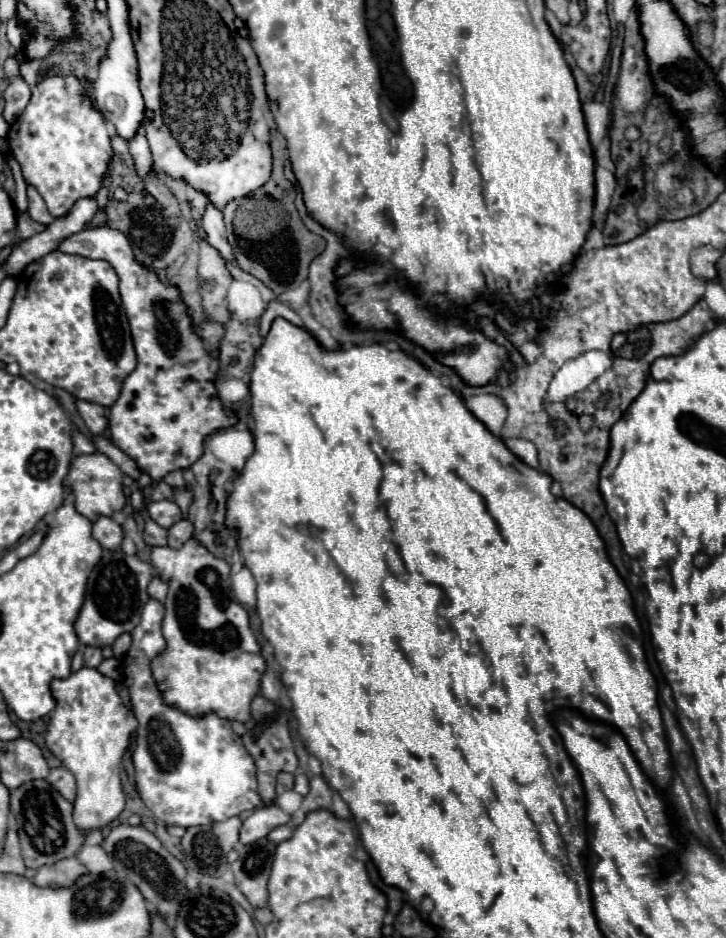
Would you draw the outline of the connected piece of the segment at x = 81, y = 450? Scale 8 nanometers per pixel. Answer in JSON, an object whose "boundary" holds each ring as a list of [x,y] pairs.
{"boundary":[[[76,433],[74,435],[74,455],[84,455],[84,453],[94,453],[96,447],[92,443],[90,437],[82,435],[82,433]]]}

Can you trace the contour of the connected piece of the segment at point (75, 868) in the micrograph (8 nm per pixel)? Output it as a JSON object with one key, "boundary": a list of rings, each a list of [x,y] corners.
{"boundary":[[[78,857],[62,859],[62,863],[54,863],[50,867],[40,867],[34,875],[34,883],[40,887],[72,887],[88,869],[82,865]]]}

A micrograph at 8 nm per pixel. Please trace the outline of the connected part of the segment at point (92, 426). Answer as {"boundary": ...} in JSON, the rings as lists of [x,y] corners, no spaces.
{"boundary":[[[76,399],[76,409],[82,415],[86,427],[90,429],[92,435],[102,435],[106,429],[106,417],[104,417],[104,407],[98,403],[90,403],[84,399]]]}

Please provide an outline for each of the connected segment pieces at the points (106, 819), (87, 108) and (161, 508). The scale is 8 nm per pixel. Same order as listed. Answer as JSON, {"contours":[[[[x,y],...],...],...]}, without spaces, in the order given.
{"contours":[[[[82,667],[66,679],[50,683],[56,709],[46,731],[48,749],[74,773],[78,795],[74,801],[74,821],[84,831],[104,827],[124,809],[124,793],[120,785],[120,761],[130,745],[138,719],[122,703],[116,681],[104,677],[94,667]]],[[[48,77],[32,87],[32,99],[24,113],[10,125],[10,133],[6,137],[14,159],[20,163],[22,175],[28,185],[36,187],[42,195],[48,211],[54,217],[65,215],[72,209],[78,199],[96,197],[98,189],[102,187],[104,175],[112,167],[112,143],[110,133],[106,127],[104,117],[94,107],[92,99],[86,95],[84,85],[76,77]]],[[[147,497],[144,501],[145,512],[164,529],[172,527],[174,523],[178,523],[182,519],[182,511],[176,503],[172,501],[153,501]]]]}

